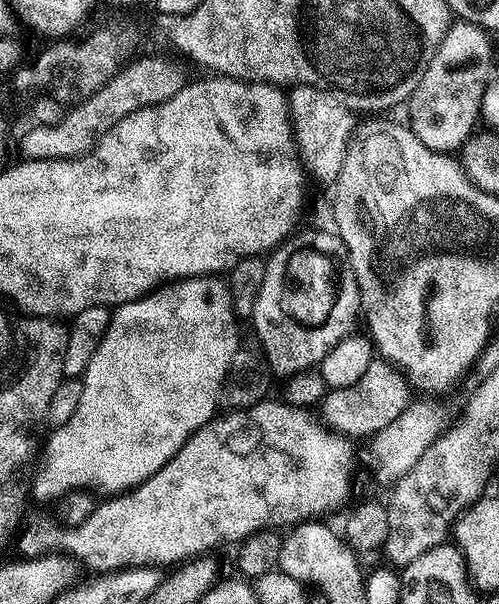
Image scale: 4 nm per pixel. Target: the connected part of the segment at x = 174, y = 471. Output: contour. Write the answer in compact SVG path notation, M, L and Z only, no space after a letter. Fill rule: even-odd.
M265 397L252 407L225 410L225 415L223 413L217 414L209 423L202 425L202 429L194 432L186 441L186 445L182 445L182 449L178 449L178 453L174 453L174 457L170 461L166 461L166 465L162 465L162 469L158 469L158 473L154 473L154 477L142 481L142 485L138 485L132 491L125 491L123 495L105 498L104 503L101 502L97 505L94 513L90 513L90 517L86 517L86 521L82 521L82 525L75 528L77 555L75 558L81 564L84 562L86 566L93 567L93 572L96 573L122 571L125 567L159 568L160 563L179 565L189 559L203 556L205 553L212 553L215 547L220 547L223 543L239 545L246 537L259 531L291 529L298 523L306 523L317 517L328 517L324 515L338 510L347 501L348 494L352 491L353 440L347 435L329 429L317 416L316 420L309 408L295 407L279 398L276 398L277 400L272 398Z

